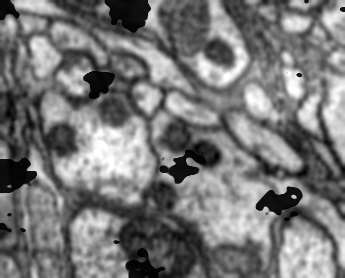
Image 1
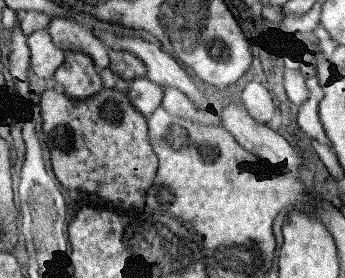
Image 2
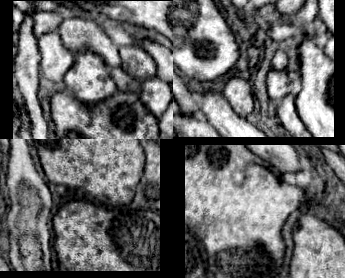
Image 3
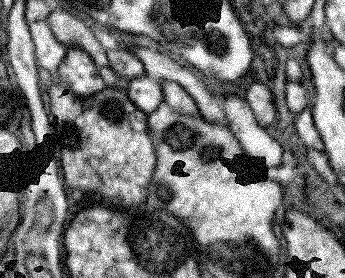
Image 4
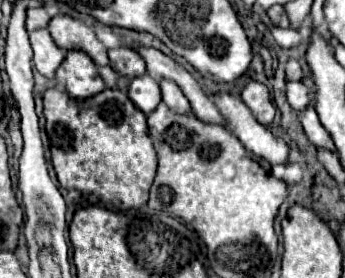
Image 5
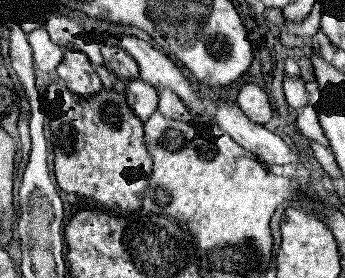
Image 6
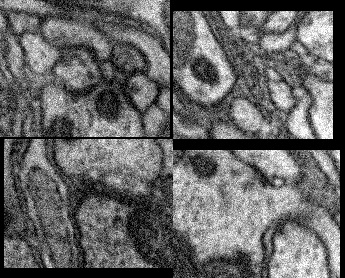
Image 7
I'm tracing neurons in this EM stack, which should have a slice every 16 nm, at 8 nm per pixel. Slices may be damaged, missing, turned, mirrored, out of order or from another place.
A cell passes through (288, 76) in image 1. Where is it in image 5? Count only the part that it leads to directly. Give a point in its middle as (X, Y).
(298, 96)

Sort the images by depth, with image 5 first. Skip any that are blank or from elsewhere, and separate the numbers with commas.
5, 4, 3, 6, 2, 7, 1

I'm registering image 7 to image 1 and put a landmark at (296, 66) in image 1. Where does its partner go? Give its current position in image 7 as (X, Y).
(280, 79)

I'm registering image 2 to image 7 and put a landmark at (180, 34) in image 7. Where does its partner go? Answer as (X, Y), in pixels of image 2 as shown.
(190, 19)

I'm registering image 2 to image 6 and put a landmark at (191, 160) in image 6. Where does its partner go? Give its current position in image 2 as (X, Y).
(193, 161)

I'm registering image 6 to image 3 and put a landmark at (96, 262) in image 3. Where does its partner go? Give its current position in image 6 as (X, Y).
(112, 274)

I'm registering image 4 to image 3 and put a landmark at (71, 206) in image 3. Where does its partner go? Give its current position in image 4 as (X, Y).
(86, 214)

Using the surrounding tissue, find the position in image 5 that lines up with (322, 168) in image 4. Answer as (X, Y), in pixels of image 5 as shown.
(332, 167)

